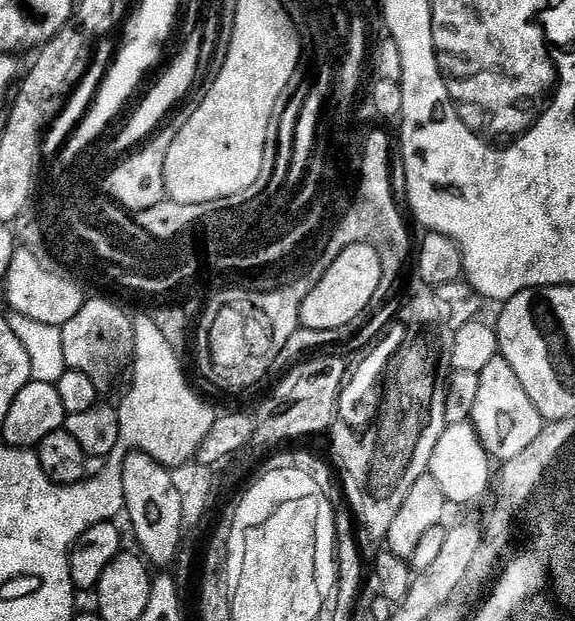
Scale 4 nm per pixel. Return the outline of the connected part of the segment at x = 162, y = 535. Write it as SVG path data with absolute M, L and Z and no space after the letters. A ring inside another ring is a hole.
M133 451L130 454L130 457L119 466L125 496L124 512L127 517L129 513L133 533L137 536L138 543L141 544L140 552L154 566L155 564L168 566L181 549L179 548L181 529L185 525L179 492L175 491L175 487L172 486L171 473L166 466L158 464L148 453Z

